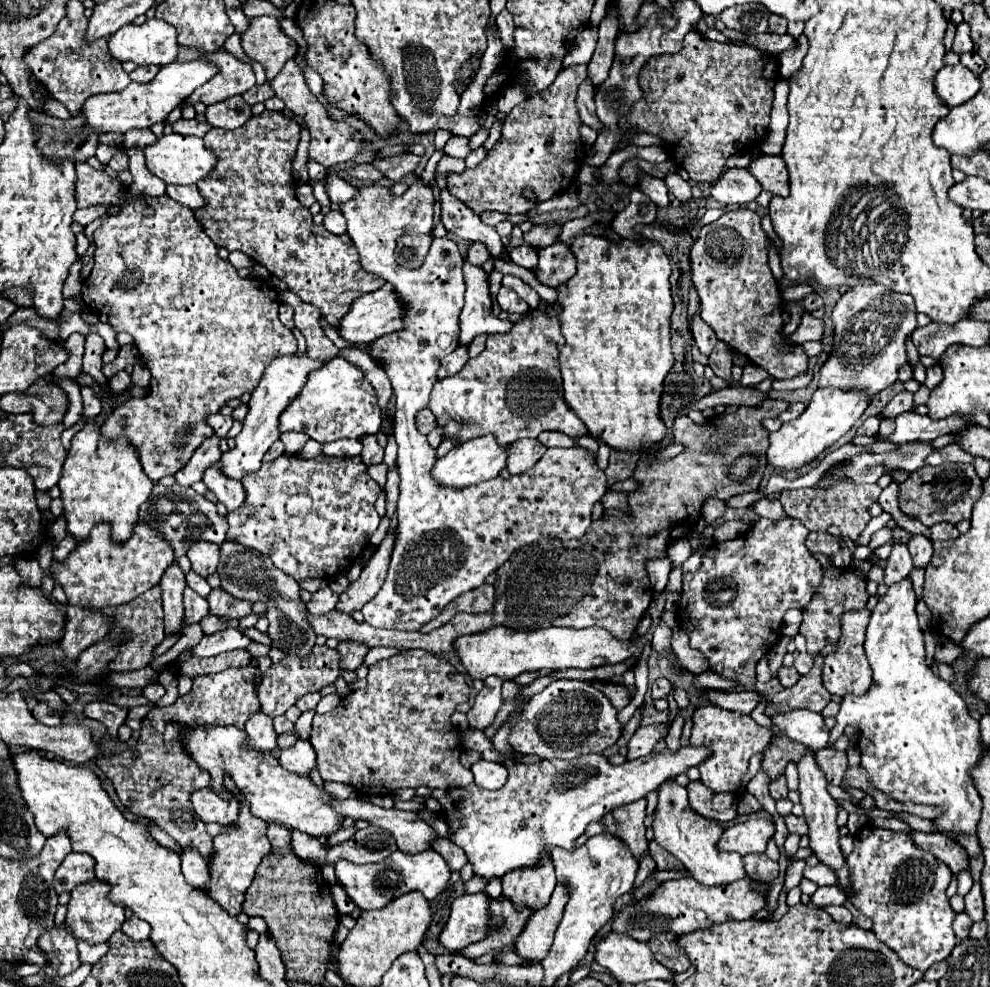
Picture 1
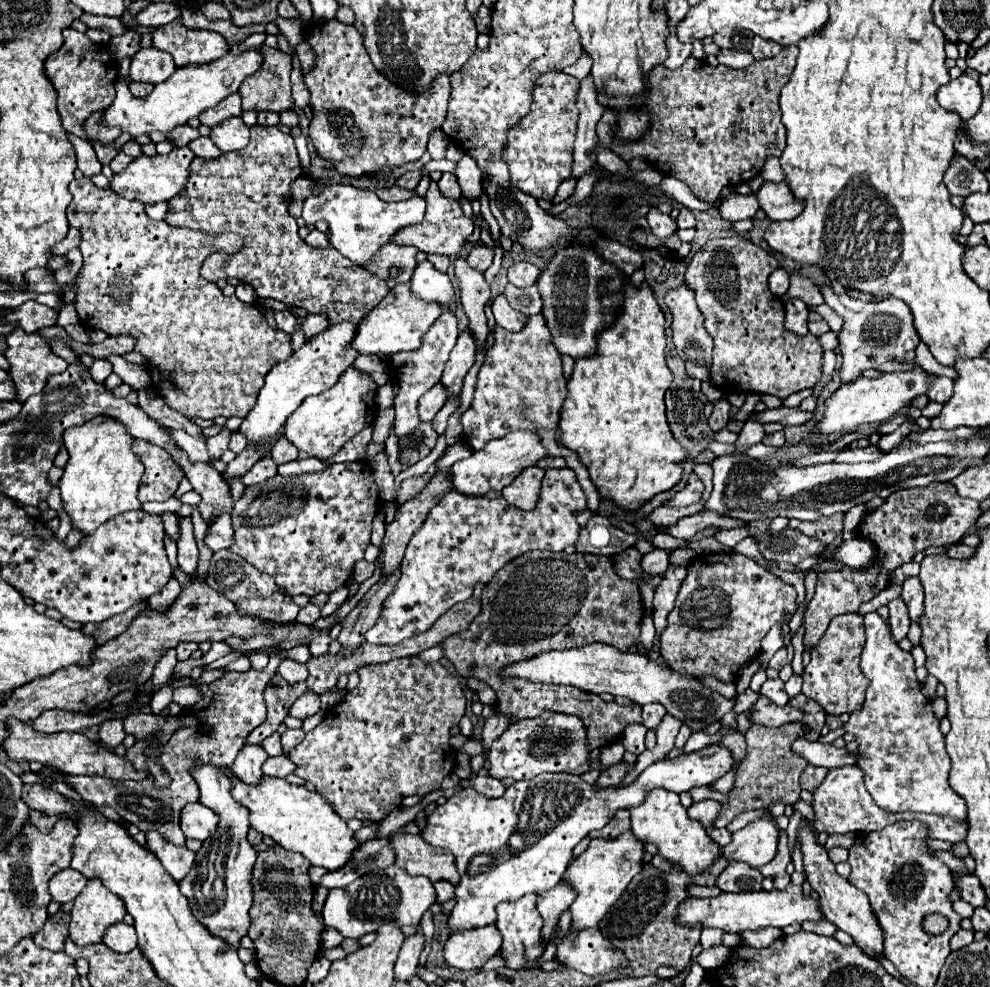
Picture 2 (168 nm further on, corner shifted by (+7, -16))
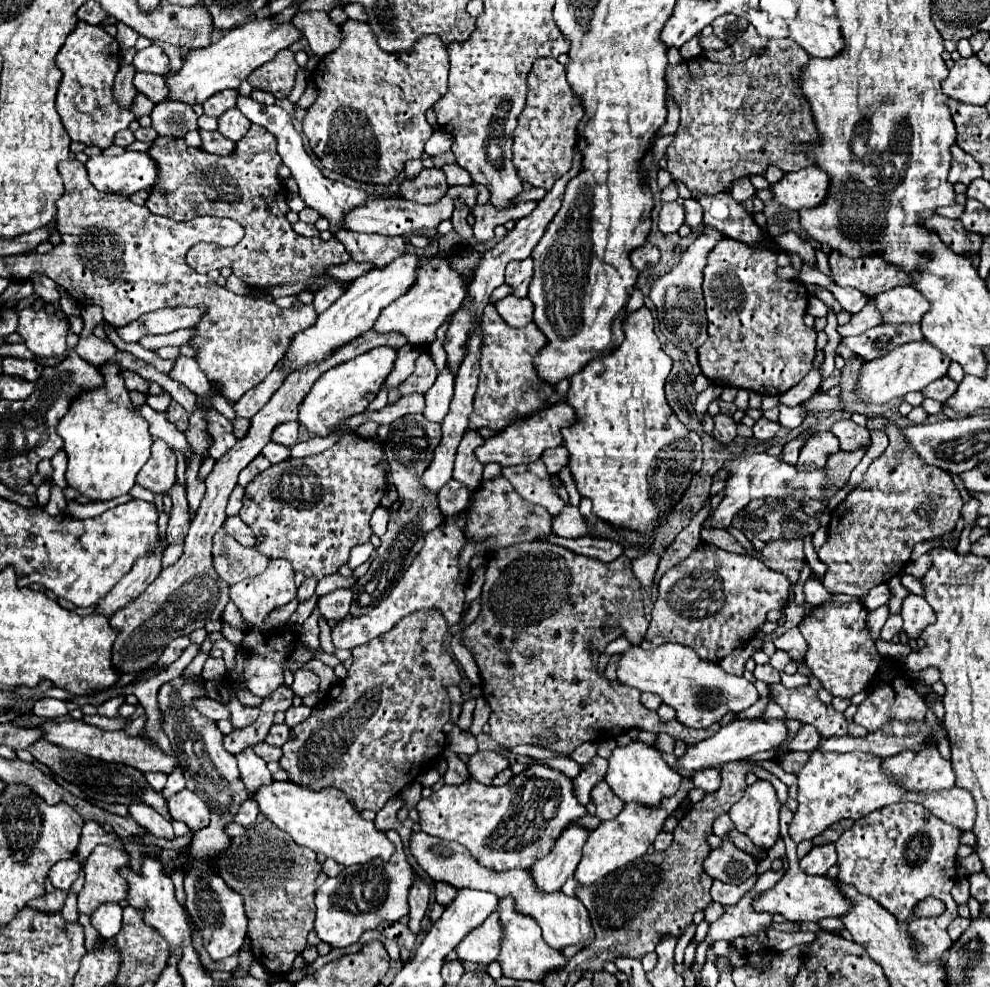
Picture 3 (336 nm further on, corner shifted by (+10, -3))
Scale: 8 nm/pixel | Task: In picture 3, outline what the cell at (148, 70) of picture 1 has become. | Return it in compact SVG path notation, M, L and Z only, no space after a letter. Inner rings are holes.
M137 73L133 79L137 91L147 95L153 103L161 103L167 99L167 85L163 83L163 77L155 73Z

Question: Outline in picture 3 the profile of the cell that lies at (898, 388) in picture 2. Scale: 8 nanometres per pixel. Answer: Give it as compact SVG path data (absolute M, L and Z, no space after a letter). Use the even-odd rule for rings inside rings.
M921 339L915 343L905 343L903 347L895 347L895 351L879 357L879 359L865 361L859 369L859 379L857 379L857 387L853 389L853 395L859 403L865 403L865 405L869 405L869 403L885 405L891 399L905 397L909 391L921 391L935 379L947 375L949 363L951 361L947 359L947 355L943 355L939 349L935 349L931 343L927 343L927 339Z

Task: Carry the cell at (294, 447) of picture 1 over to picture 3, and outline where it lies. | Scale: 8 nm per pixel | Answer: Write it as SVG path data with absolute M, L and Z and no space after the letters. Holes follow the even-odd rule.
M297 421L281 423L281 425L277 425L273 429L271 441L273 443L279 443L279 445L285 445L285 447L293 447L297 443L297 429L299 429L299 423Z

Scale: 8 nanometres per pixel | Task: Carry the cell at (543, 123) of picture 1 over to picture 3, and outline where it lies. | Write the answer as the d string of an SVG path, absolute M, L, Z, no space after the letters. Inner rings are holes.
M553 57L535 59L527 85L527 103L513 133L513 163L521 181L549 191L571 167L571 155L577 143L577 125L583 119L583 105L565 79L565 67Z

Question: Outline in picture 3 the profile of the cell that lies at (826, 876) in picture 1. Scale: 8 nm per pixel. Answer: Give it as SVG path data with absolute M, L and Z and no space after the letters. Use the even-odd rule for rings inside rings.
M757 781L747 787L741 801L729 809L737 831L747 835L755 847L769 849L779 839L779 799L769 781Z

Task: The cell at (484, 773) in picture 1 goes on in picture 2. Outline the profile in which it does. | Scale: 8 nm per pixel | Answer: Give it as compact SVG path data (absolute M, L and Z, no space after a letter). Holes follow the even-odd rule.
M474 776L470 780L470 786L474 786L474 790L478 790L480 794L488 796L488 798L500 798L504 794L504 784L492 776Z

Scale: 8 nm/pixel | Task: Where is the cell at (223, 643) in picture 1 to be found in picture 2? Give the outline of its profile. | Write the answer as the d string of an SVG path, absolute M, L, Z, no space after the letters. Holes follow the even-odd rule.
M164 686L164 688L158 690L158 692L152 696L152 700L150 700L150 710L152 710L152 714L160 714L170 702L172 702L172 688Z

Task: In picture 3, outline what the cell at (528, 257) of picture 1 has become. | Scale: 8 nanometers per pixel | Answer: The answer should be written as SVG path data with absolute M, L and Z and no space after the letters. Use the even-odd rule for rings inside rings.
M523 259L523 261L511 261L505 271L505 283L513 287L513 295L517 297L527 297L527 287L533 277L533 259Z

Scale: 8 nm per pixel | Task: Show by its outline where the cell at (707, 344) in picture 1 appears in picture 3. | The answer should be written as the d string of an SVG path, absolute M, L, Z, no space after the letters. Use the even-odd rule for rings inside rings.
M705 227L705 233L689 245L689 249L683 253L681 261L677 267L673 267L669 273L659 277L653 287L651 287L651 299L657 307L659 315L659 327L661 333L667 337L669 343L677 345L685 353L697 351L705 341L707 341L707 317L705 317L705 303L703 303L703 291L701 291L701 281L703 281L703 263L707 263L707 251L721 239L723 235L715 231L713 227Z

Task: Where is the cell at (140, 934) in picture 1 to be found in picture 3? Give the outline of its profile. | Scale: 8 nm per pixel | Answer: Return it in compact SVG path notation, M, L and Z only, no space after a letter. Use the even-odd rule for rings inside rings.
M103 903L91 915L91 923L101 933L103 939L113 939L121 929L121 915L123 909L119 903Z

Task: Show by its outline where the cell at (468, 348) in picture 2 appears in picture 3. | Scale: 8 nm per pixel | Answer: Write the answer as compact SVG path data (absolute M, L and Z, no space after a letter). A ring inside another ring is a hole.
M443 367L437 375L437 381L433 383L433 387L425 393L425 411L423 415L429 421L441 423L449 411L451 399L453 399L453 389L455 389L455 375L451 371L451 367Z

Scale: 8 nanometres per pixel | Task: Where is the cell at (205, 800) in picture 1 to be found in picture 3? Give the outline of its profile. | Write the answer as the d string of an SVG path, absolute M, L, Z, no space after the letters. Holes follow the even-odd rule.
M183 789L169 799L169 811L175 821L183 821L191 827L191 831L197 831L209 823L209 807L189 789Z

